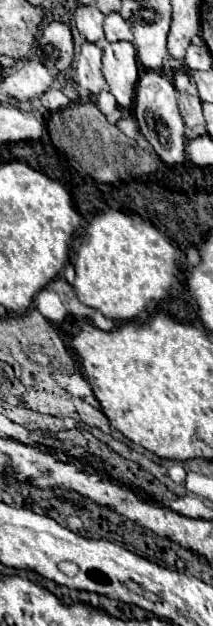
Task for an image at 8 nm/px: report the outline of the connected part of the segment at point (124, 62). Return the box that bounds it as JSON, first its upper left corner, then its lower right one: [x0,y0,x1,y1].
[103,40,137,108]

